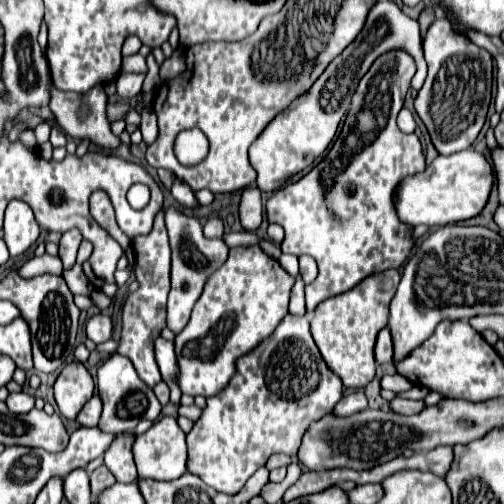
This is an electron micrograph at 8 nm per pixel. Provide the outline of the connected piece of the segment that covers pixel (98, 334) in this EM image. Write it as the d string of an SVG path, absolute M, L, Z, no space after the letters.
M104 314L92 316L86 322L86 334L96 344L102 344L102 342L110 340L112 338L112 320L110 320L110 316L104 316Z

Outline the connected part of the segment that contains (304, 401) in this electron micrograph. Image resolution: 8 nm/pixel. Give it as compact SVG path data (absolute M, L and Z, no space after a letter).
M288 314L268 340L236 362L236 368L238 372L230 384L218 396L208 398L200 420L188 434L188 470L224 494L236 494L274 452L294 456L308 424L332 412L344 390L340 378L332 374L322 360L310 336L310 322L306 316Z

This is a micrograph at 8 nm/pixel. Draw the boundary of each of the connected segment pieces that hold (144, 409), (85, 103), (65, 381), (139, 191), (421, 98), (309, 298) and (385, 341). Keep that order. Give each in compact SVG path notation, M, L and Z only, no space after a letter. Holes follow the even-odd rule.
M112 354L98 368L98 394L104 402L104 412L98 428L104 432L112 432L112 434L130 432L140 420L156 420L162 410L154 392L138 378L132 362L122 354Z
M50 80L50 104L48 106L54 112L58 126L72 138L78 138L78 140L88 138L90 142L94 142L98 146L116 148L120 144L120 140L110 132L110 124L106 120L106 102L108 102L108 96L102 86L92 88L88 94L74 94L74 92L62 92L62 90L54 88L54 84Z
M80 362L68 364L56 384L54 384L54 398L60 408L60 414L68 420L76 420L82 406L92 398L94 394L94 380Z
M134 184L130 190L128 190L128 202L134 210L142 210L146 208L146 204L150 202L150 188L144 186L144 184Z
M430 26L424 38L424 58L428 62L428 78L422 86L422 90L418 92L418 98L414 100L416 112L422 118L422 122L426 124L430 138L436 146L436 150L444 156L466 150L472 146L472 142L476 140L476 136L480 134L484 122L486 122L486 114L488 114L488 106L492 100L492 80L494 80L494 60L490 56L490 52L486 52L484 48L474 48L474 44L454 32L450 26Z
M390 50L382 56L376 58L376 62L370 66L370 70L364 74L360 80L354 96L352 96L352 108L344 120L344 128L336 138L336 144L332 152L314 168L308 172L308 176L300 178L294 184L288 184L274 192L274 196L266 202L266 218L268 222L276 222L284 228L284 242L282 242L282 252L288 254L308 254L318 262L318 278L316 282L306 286L306 310L308 314L314 312L314 308L324 302L326 298L338 296L342 292L352 290L356 284L360 284L364 278L374 276L378 272L390 270L390 268L400 268L406 264L410 258L412 248L416 246L416 240L412 238L412 226L402 224L398 220L398 212L394 208L394 192L398 184L412 174L418 174L426 168L426 156L422 150L422 144L416 134L404 134L396 126L396 116L404 104L404 96L410 88L410 80L416 72L416 62L408 52L402 50ZM360 124L368 124L368 134L372 140L368 144L360 144L356 150L346 150L346 138L356 132ZM344 160L342 170L334 170L334 162ZM324 170L334 170L336 174L332 176L332 184L322 182Z
M382 328L374 346L374 356L378 364L388 364L392 362L392 338L390 338L390 330Z

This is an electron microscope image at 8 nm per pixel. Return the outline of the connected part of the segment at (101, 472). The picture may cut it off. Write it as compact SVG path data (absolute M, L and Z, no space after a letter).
M104 464L90 474L90 482L92 482L92 484L90 484L90 486L92 486L92 496L98 496L98 492L104 492L104 490L110 488L112 484L116 484L114 474L112 474Z

